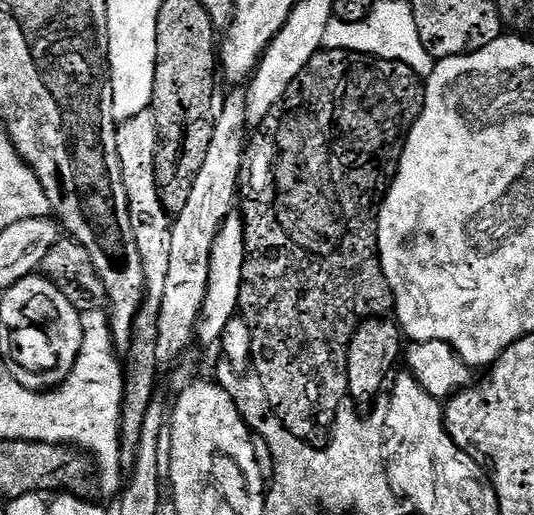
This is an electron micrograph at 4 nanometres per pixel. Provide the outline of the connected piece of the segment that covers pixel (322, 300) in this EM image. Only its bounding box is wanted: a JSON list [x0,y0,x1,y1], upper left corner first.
[239,48,425,446]

